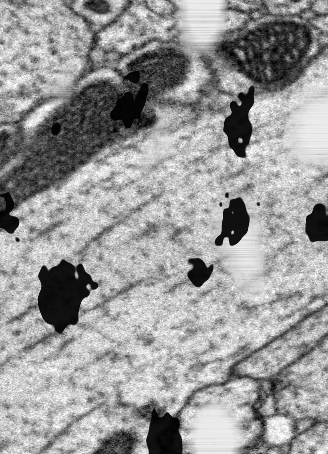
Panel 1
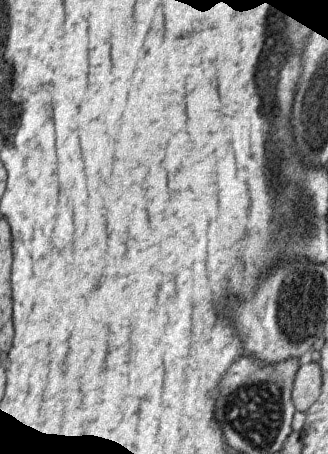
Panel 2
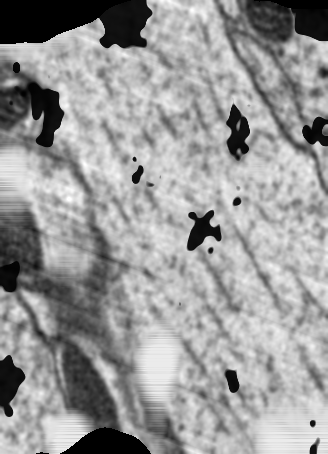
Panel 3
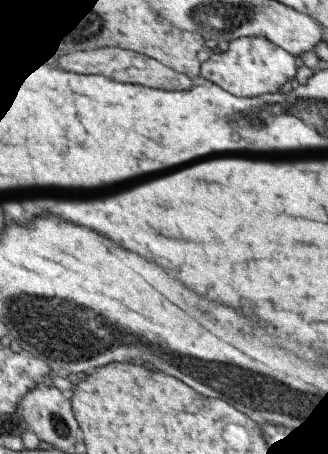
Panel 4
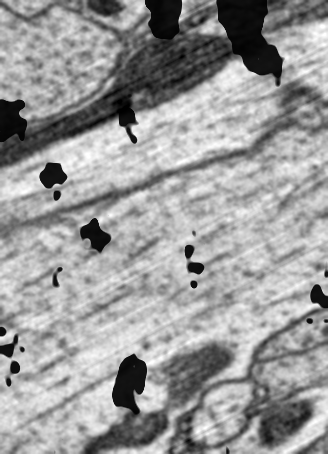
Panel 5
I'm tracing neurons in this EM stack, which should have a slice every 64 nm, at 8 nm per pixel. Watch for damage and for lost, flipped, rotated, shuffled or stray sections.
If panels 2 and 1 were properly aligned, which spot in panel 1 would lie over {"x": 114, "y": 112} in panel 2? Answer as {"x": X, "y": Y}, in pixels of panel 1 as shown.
{"x": 91, "y": 329}

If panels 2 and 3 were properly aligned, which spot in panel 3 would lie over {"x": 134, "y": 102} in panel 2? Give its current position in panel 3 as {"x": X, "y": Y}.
{"x": 253, "y": 320}

